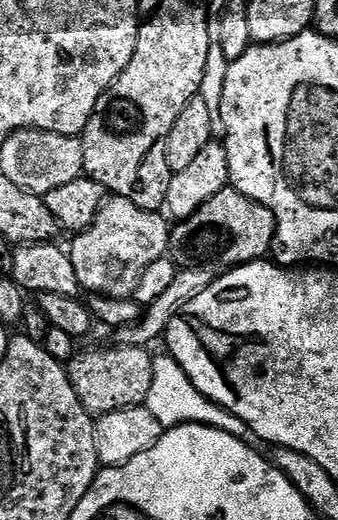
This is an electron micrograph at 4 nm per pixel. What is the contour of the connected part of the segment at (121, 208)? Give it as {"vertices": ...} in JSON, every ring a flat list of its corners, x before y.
{"vertices":[[119,195,109,196,90,228,71,238,70,256,81,290,89,289,92,295,102,297,131,298,144,272,169,252,169,218,140,205,143,204]]}

